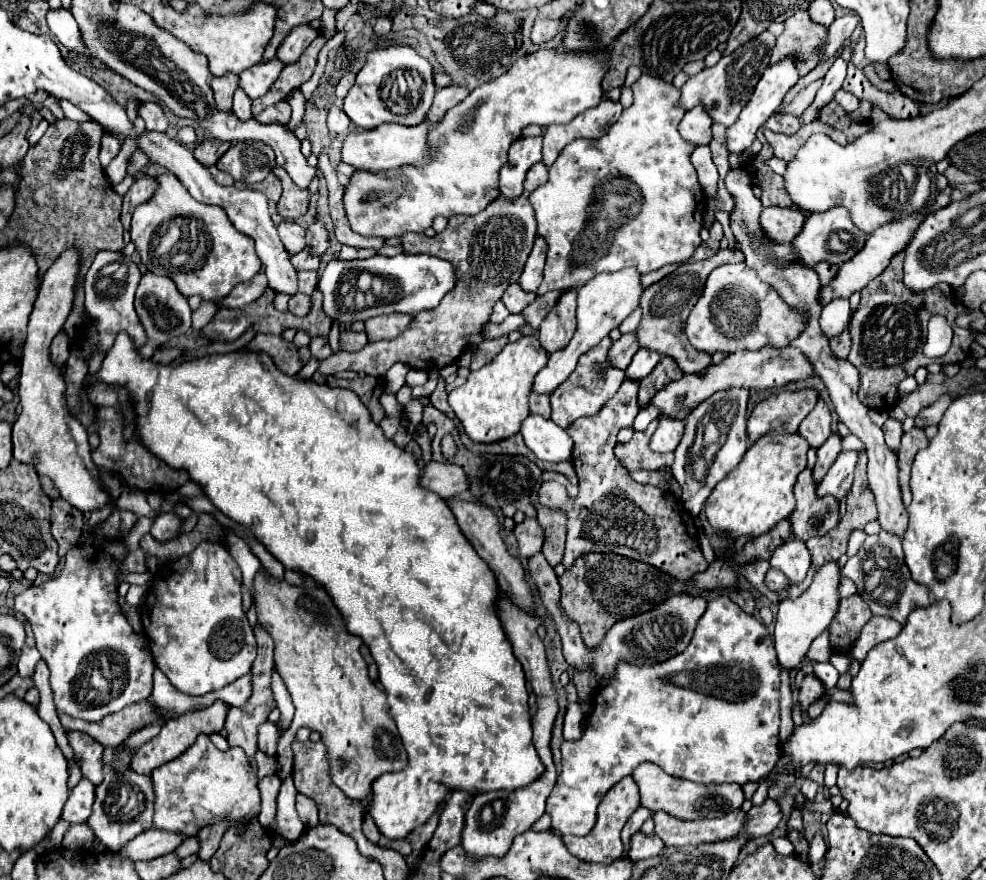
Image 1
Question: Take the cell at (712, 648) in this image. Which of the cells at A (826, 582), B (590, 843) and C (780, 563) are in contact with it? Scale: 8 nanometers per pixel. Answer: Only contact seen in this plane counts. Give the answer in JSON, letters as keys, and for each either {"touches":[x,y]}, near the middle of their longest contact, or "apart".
{"A":{"touches":[775,651]},"B":{"touches":[596,810]},"C":"apart"}

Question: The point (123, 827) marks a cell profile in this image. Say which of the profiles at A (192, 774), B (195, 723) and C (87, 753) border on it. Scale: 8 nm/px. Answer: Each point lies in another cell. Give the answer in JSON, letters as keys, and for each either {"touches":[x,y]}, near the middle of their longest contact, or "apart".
{"A":{"touches":[154,800]},"B":{"touches":[137,772]},"C":{"touches":[102,779]}}

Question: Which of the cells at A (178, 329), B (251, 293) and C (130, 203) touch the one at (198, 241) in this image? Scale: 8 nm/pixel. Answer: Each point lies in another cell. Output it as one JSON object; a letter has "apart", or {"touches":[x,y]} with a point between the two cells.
{"A":{"touches":[172,280]},"B":{"touches":[236,285]},"C":{"touches":[143,202]}}

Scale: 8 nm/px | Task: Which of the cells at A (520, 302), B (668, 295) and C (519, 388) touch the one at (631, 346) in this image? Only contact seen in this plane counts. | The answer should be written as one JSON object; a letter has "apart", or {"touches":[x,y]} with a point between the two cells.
{"A":"apart","B":{"touches":[636,340]},"C":"apart"}

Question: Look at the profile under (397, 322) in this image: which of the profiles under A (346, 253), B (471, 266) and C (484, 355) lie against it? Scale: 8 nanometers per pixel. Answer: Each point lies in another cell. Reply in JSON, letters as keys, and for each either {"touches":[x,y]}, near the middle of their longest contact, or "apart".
{"A":"apart","B":{"touches":[396,335]},"C":"apart"}

